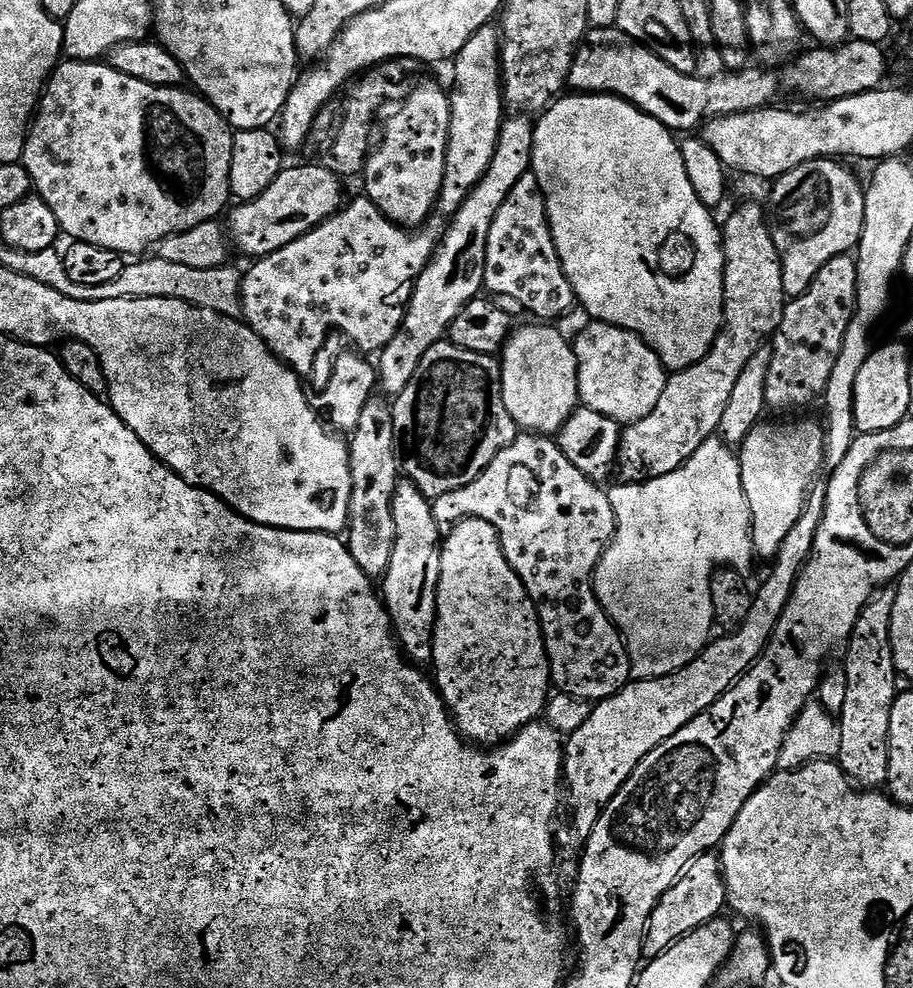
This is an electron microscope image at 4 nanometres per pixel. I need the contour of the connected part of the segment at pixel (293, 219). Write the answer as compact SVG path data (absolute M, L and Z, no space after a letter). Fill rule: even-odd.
M320 162L300 164L297 168L285 166L278 178L270 182L270 187L258 194L258 198L237 203L236 209L233 207L227 213L227 239L234 245L235 251L237 248L244 256L259 258L274 254L339 212L346 203L344 184L341 177L335 176Z

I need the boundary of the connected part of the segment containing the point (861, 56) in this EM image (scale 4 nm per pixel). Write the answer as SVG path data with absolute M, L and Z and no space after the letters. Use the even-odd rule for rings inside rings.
M849 39L848 43L837 48L816 46L813 49L805 56L797 55L794 62L783 69L786 87L797 88L804 96L817 96L820 102L831 102L863 92L875 92L885 83L888 60L884 57L885 49L879 44Z

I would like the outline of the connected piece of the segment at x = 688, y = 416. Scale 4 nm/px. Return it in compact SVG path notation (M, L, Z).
M744 204L728 221L722 224L722 239L724 242L724 325L720 328L715 342L712 343L712 349L694 366L682 369L681 372L672 372L666 382L666 390L662 390L662 398L658 400L658 406L646 416L646 418L627 425L620 434L620 455L618 457L618 476L621 481L629 484L641 484L654 478L662 478L666 474L674 474L674 470L681 468L685 462L690 459L696 450L707 440L713 439L719 433L722 414L726 414L726 406L730 403L730 394L734 394L734 386L738 383L738 378L742 375L742 370L746 370L747 363L758 354L758 350L765 347L766 341L776 335L778 326L782 322L782 314L786 297L784 287L782 286L782 262L778 258L778 250L774 246L772 232L768 228L768 218L763 207L756 204Z

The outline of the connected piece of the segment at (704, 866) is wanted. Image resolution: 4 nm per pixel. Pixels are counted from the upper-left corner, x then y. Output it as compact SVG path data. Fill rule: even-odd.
M719 855L700 856L685 870L683 876L673 884L654 906L654 914L644 935L644 955L651 958L661 956L666 949L674 946L686 934L698 930L706 922L717 919L725 911L728 891L724 885L724 869L720 866Z

